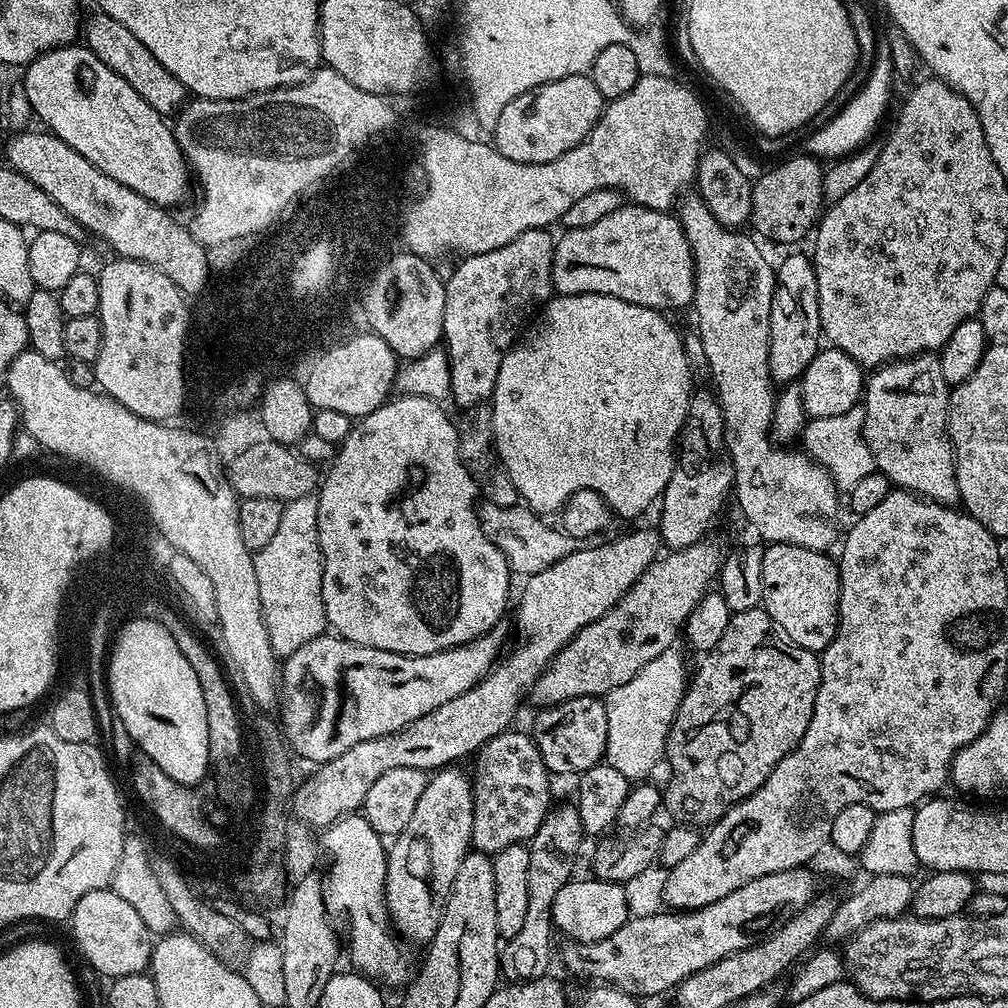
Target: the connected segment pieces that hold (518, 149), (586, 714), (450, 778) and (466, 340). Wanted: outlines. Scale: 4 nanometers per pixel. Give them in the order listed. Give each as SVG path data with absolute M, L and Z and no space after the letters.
M591 75L567 76L551 80L548 84L537 88L534 96L531 92L522 94L514 98L514 102L506 106L506 110L502 110L494 129L496 135L494 146L503 156L519 164L545 164L566 154L566 150L578 146L578 142L588 137L590 130L600 121L600 113L603 112L605 103L604 95L598 90L598 86L594 86Z
M595 696L570 698L561 704L541 707L537 712L540 713L530 727L530 735L536 741L549 773L583 774L605 759L606 710L603 699Z
M445 766L429 775L410 822L391 841L387 849L384 897L388 919L405 941L413 940L424 946L434 938L450 886L458 878L458 866L470 851L473 810L471 779L460 766Z
M543 228L526 230L518 234L518 238L506 242L506 246L498 246L498 250L490 250L473 256L465 255L461 259L464 261L453 270L452 277L447 277L444 286L446 310L444 311L442 344L448 353L450 382L452 383L450 396L451 399L454 398L461 404L461 409L475 408L491 401L492 392L496 389L498 382L498 370L502 366L502 358L512 347L518 333L525 327L524 319L527 318L528 311L536 303L539 305L553 295L554 236L550 233L551 231Z

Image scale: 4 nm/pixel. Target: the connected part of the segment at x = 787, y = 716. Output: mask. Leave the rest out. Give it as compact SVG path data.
M763 607L733 612L722 638L718 638L718 646L714 646L710 651L703 653L699 660L700 665L697 666L696 673L693 676L691 673L690 679L687 681L680 709L674 718L672 729L668 732L668 747L666 749L666 764L672 767L672 777L668 780L668 792L672 795L672 801L669 802L668 808L672 811L673 818L676 819L673 821L684 826L701 826L700 824L711 826L715 824L734 805L742 802L750 794L754 794L754 790L758 790L762 786L762 782L766 782L768 771L787 752L794 751L800 739L806 734L806 726L810 726L810 718L814 710L814 698L818 694L818 686L820 685L819 655L798 646L798 642L790 642L790 638L786 638L782 629L777 624L772 623Z

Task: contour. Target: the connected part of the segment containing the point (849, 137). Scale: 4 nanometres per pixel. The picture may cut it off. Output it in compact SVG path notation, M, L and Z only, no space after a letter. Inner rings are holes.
M879 41L876 46L875 60L863 83L862 90L858 92L844 106L841 111L831 119L826 126L811 131L806 142L805 151L822 160L840 159L869 143L880 120L883 118L892 94L892 82L894 80L894 58L891 46Z

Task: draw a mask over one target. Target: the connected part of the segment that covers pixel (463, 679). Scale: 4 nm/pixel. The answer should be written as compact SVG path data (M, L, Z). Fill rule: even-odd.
M500 626L491 628L487 634L468 644L460 644L457 648L444 648L440 652L425 656L403 656L397 652L374 650L343 640L335 634L325 634L306 642L282 660L282 703L278 713L280 712L279 719L282 721L287 747L296 756L298 754L304 760L313 760L313 765L319 766L338 758L338 754L346 754L346 750L350 750L350 746L358 746L358 742L402 730L402 726L422 718L422 714L430 714L430 710L438 710L438 706L450 702L450 698L466 694L466 690L474 687L496 667L505 651L502 629Z

